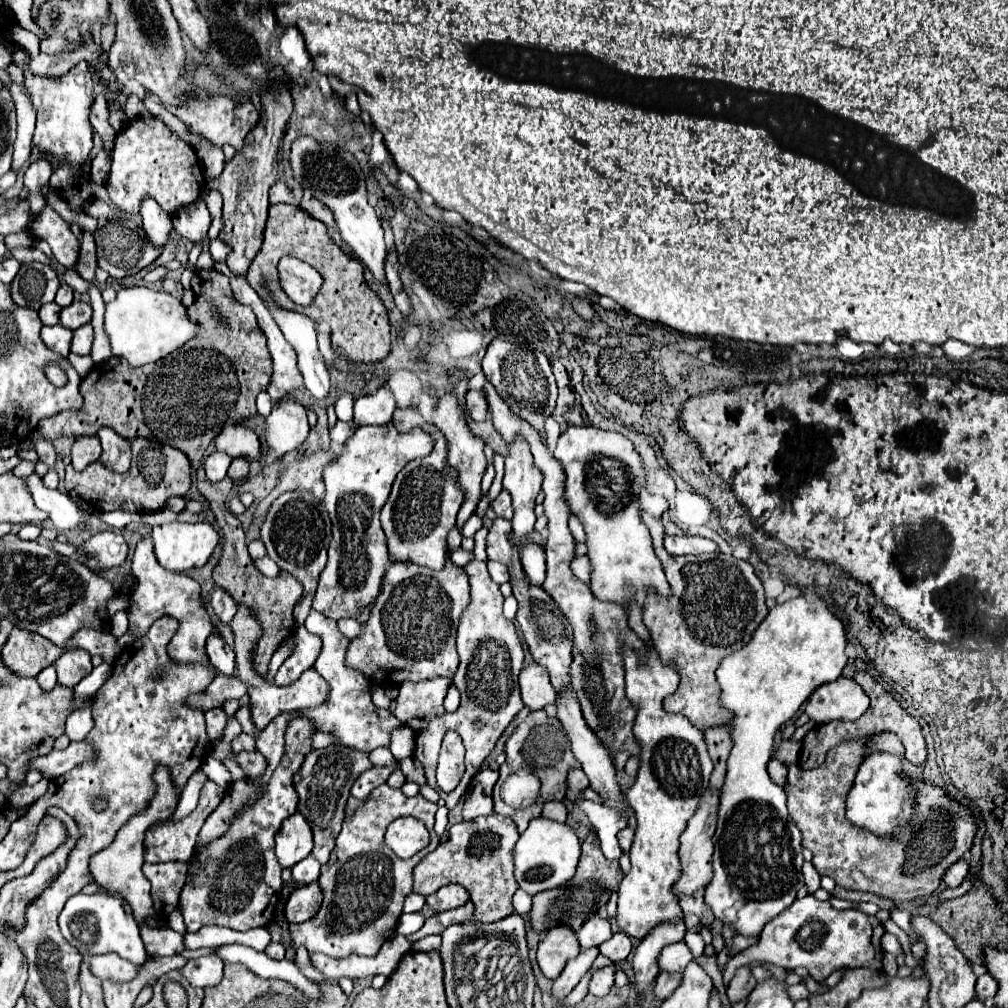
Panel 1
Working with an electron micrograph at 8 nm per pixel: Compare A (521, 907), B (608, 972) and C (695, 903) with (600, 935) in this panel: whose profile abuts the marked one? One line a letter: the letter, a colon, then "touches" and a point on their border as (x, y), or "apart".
A: apart
B: apart
C: apart

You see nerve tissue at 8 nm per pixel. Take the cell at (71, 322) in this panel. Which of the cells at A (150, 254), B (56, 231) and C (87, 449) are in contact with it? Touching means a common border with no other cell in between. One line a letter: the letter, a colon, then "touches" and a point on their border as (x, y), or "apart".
A: apart
B: apart
C: apart

